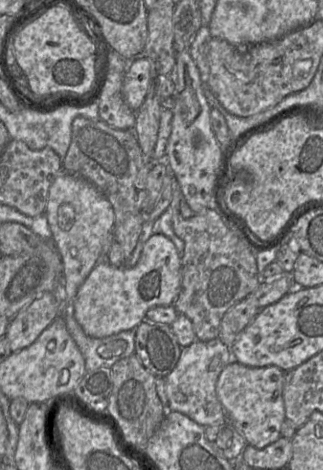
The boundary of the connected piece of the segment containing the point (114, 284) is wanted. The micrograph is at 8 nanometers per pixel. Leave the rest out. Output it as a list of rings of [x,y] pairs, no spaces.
[[[155,234],[145,242],[135,266],[115,267],[107,262],[98,263],[72,301],[73,315],[85,334],[93,338],[134,330],[151,308],[173,305],[180,293],[181,282],[181,254],[168,237]]]

